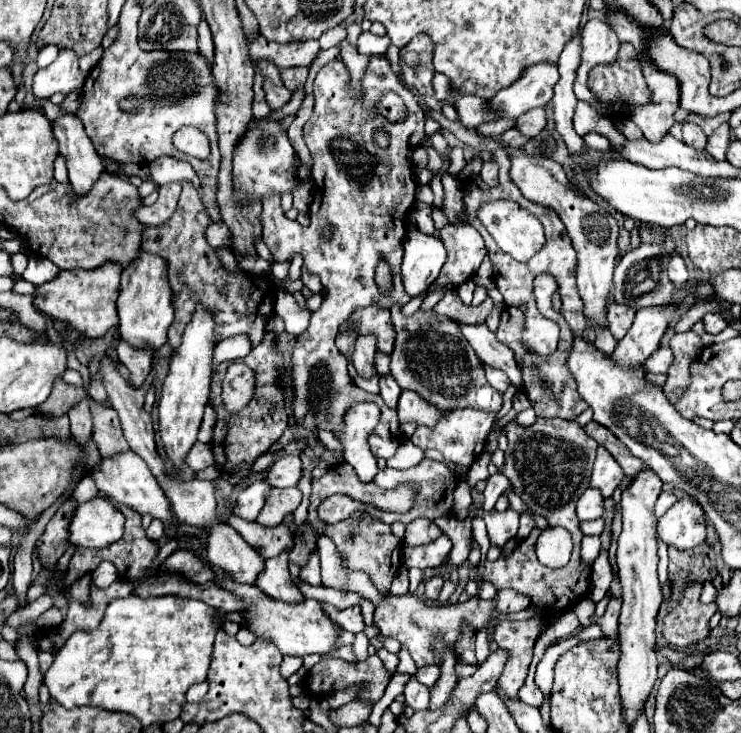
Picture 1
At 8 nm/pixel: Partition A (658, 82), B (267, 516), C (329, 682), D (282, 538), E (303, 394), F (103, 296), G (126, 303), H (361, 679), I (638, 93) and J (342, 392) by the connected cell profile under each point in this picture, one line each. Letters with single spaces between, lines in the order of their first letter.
A
B
C H
D
E J
F
G
I

